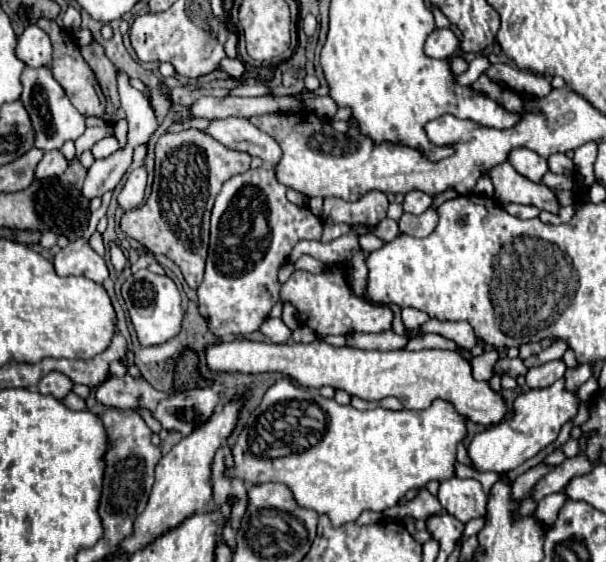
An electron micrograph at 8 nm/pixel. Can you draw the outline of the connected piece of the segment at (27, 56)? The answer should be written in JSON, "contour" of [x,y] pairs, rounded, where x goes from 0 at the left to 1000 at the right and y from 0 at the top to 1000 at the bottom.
{"contour":[[[46,44],[36,62],[30,66],[26,98],[46,116],[46,119],[73,119],[86,109],[86,84],[79,62],[63,44]]]}

